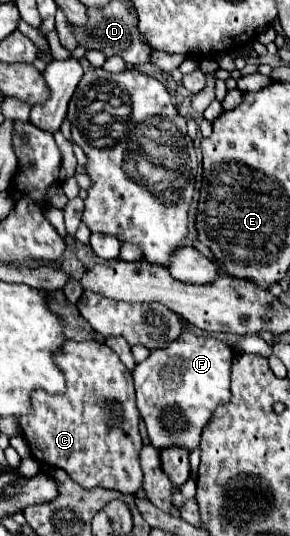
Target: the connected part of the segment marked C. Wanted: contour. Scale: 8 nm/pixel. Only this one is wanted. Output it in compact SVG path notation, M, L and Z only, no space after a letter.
M66 341L58 355L58 365L66 375L66 393L62 397L46 395L46 391L34 391L34 411L26 419L18 419L24 439L30 443L32 457L38 463L48 463L52 467L64 469L78 485L106 487L120 493L136 493L142 489L142 469L140 469L140 449L142 439L138 431L138 409L134 399L132 373L124 367L120 357L112 353L106 343L100 341Z

